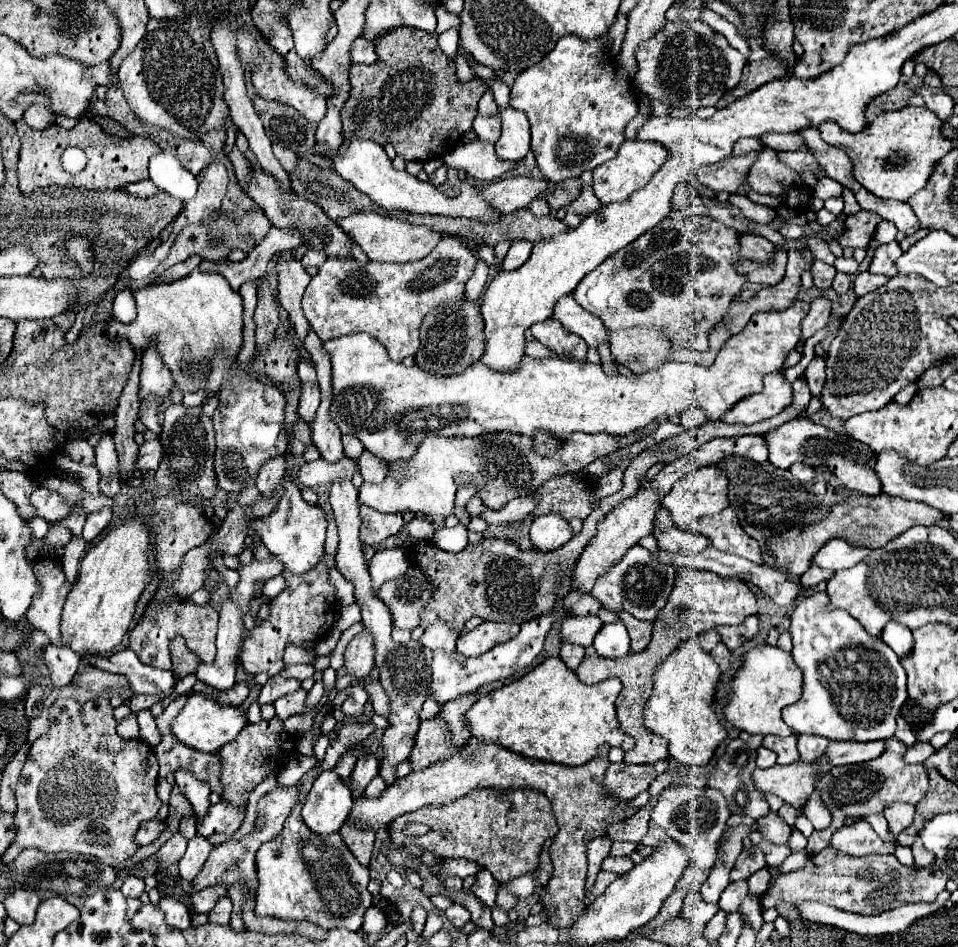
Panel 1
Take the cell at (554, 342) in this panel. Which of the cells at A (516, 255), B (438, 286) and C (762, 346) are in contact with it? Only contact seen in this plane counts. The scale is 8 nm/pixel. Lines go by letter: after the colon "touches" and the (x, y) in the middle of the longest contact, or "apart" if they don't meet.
A: apart
B: apart
C: touches (568, 358)

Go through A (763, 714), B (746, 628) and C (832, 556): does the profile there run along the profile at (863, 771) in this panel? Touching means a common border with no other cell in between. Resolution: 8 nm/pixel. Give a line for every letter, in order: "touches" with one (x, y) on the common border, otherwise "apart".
A: apart
B: apart
C: apart

